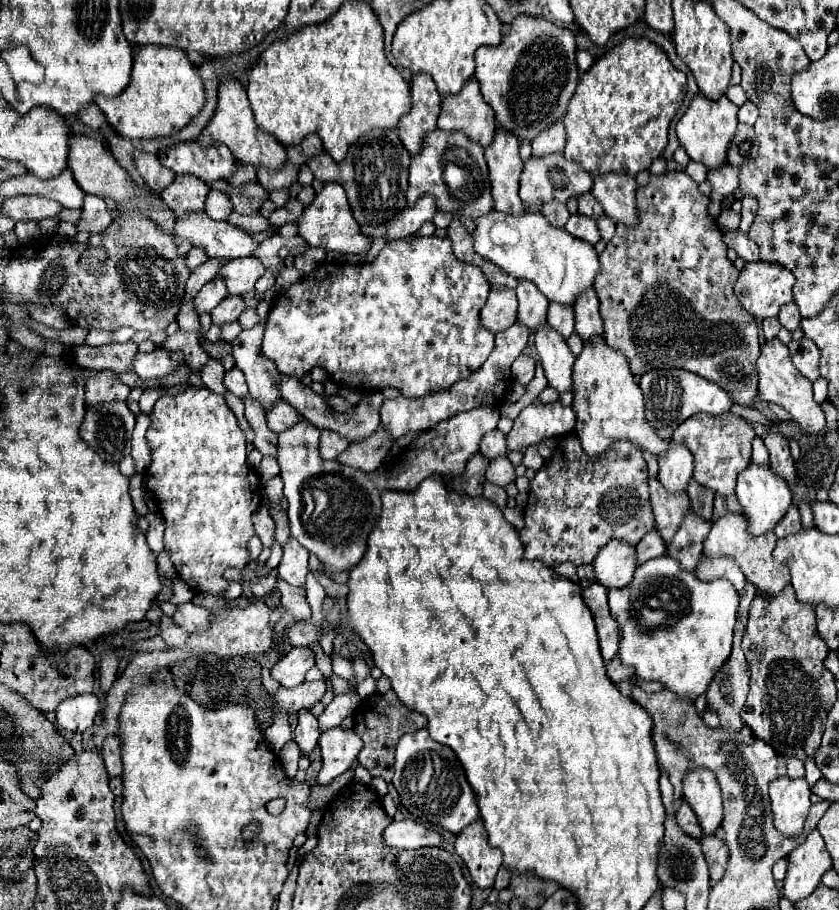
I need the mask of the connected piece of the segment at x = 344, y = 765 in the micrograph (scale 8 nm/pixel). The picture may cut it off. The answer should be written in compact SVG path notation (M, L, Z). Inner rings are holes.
M346 728L322 732L318 744L322 750L322 770L318 774L318 784L330 784L336 776L354 766L354 760L364 746L358 734Z

